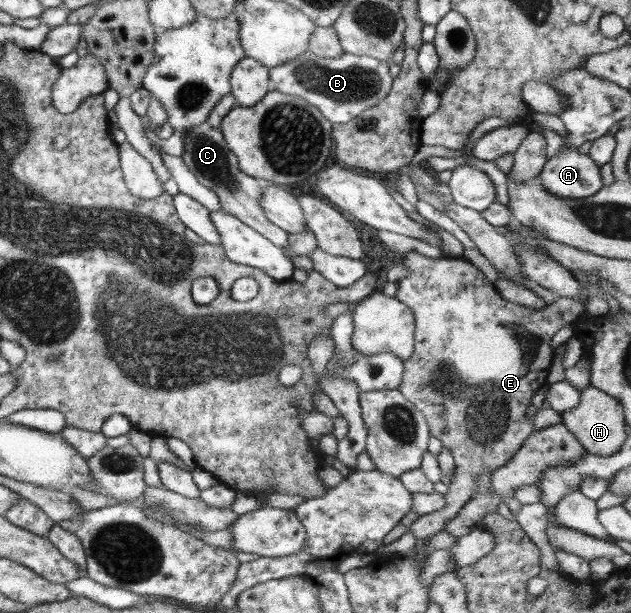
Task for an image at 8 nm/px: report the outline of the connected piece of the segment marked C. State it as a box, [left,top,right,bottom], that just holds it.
[183,121,289,251]

